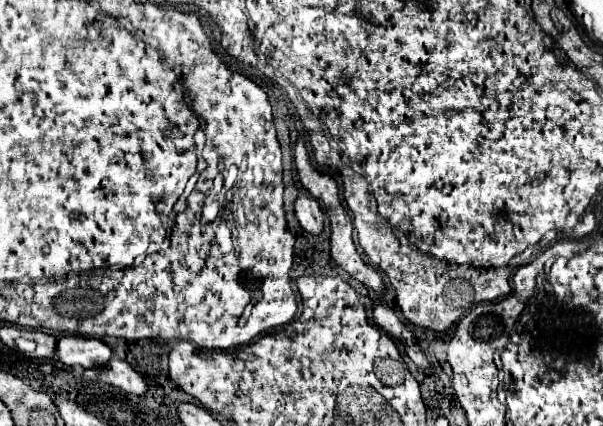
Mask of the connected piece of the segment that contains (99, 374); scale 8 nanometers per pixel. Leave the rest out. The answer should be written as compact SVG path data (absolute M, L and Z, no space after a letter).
M112 358L110 366L112 368L106 366L106 368L96 368L96 370L86 370L86 376L90 380L102 380L106 384L112 384L134 396L142 396L148 390L146 380L128 362Z

